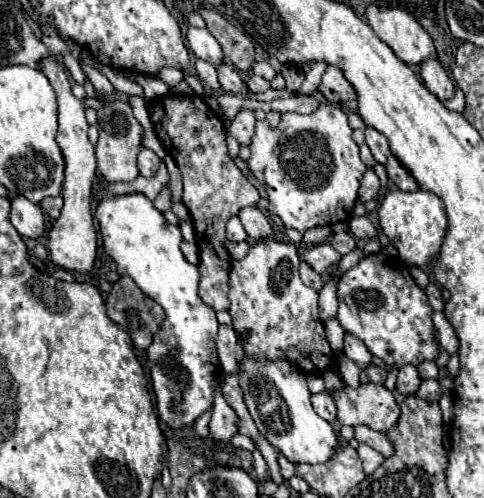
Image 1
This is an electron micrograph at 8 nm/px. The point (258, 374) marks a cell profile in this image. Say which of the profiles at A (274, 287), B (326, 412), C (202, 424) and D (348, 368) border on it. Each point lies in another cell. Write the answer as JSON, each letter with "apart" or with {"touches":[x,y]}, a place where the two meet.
{"A":{"touches":[278,360]},"B":{"touches":[316,412]},"C":"apart","D":"apart"}

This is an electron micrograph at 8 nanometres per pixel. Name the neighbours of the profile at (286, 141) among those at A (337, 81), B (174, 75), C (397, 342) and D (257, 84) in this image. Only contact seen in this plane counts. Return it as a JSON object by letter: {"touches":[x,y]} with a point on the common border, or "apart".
{"A":{"touches":[333,104]},"B":"apart","C":"apart","D":"apart"}

